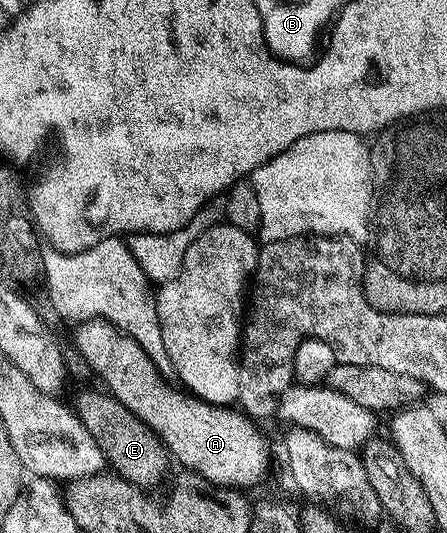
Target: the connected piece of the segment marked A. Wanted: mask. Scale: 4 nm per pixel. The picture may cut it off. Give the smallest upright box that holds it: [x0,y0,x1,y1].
[76,318,268,488]

